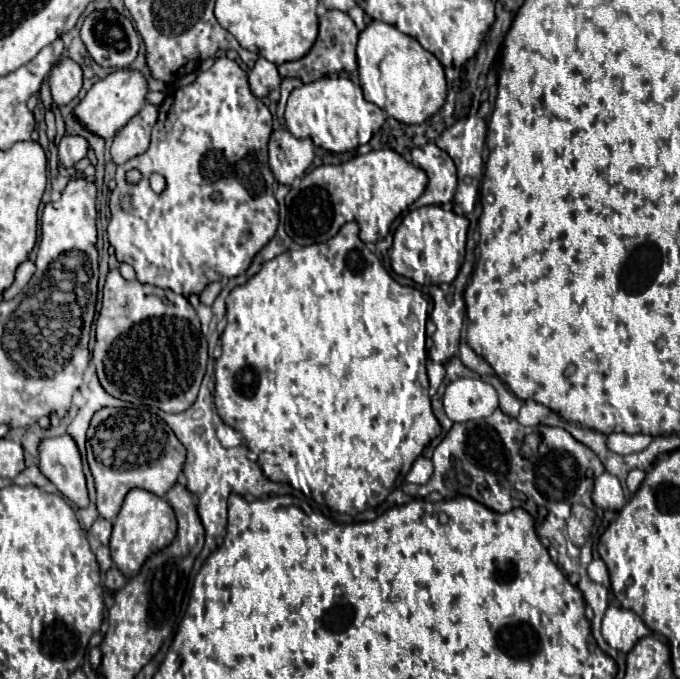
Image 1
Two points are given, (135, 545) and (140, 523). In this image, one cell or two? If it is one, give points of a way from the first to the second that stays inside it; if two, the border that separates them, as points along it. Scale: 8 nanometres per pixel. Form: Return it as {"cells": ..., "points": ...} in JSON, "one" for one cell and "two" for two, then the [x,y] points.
{"cells":"one","points":[[142,538]]}

